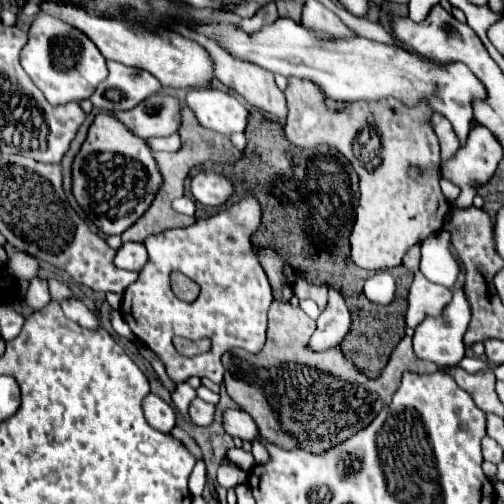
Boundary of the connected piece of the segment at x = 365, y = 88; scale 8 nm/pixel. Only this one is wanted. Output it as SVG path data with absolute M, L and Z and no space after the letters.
M278 18L274 24L264 26L258 34L242 34L236 26L194 26L192 30L204 34L208 38L220 38L222 46L230 50L236 58L246 62L254 62L274 74L296 76L312 80L314 84L322 86L328 98L332 100L378 100L386 96L394 96L402 100L406 106L414 106L420 100L428 100L434 112L446 116L456 130L460 146L466 144L468 130L474 122L472 114L472 98L484 98L484 86L478 84L478 78L470 74L468 66L434 66L426 62L426 58L408 52L404 48L386 46L380 42L372 42L366 38L342 38L342 40L328 40L328 36L310 32L302 28L298 22L290 18Z

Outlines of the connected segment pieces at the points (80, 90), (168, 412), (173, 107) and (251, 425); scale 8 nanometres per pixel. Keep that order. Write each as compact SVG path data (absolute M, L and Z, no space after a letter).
M38 14L32 22L20 64L32 82L44 92L46 100L54 106L90 98L90 94L108 74L106 60L94 42L80 34L80 30L74 30L72 26L66 26L66 22L58 22L58 18L50 18L46 14Z
M148 394L142 408L144 408L144 416L152 428L166 432L166 434L174 428L174 424L176 424L174 408L170 404L166 404L162 398L158 398L156 394Z
M152 94L146 102L140 102L134 110L120 112L118 118L142 138L170 136L180 128L182 102L168 94Z
M228 408L222 414L222 426L230 436L236 436L240 440L256 440L258 438L258 426L252 420L250 414L246 414L240 408Z

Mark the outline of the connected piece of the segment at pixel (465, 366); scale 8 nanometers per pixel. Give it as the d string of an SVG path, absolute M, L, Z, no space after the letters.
M466 356L462 362L458 362L458 364L452 366L452 368L462 368L462 370L466 370L466 372L476 372L476 370L484 370L486 364L484 364L482 360L478 360L476 356Z

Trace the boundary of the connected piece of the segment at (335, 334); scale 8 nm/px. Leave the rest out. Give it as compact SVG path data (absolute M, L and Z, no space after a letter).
M334 286L328 288L330 288L328 308L318 318L318 328L310 340L312 350L326 350L330 346L340 344L350 330L350 312L342 294Z

